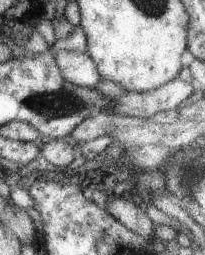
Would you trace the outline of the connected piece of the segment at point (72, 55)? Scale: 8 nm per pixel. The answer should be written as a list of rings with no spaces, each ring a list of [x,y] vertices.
[[[61,50],[55,55],[58,68],[63,77],[74,84],[95,88],[104,77],[97,69],[96,61],[85,52]]]

